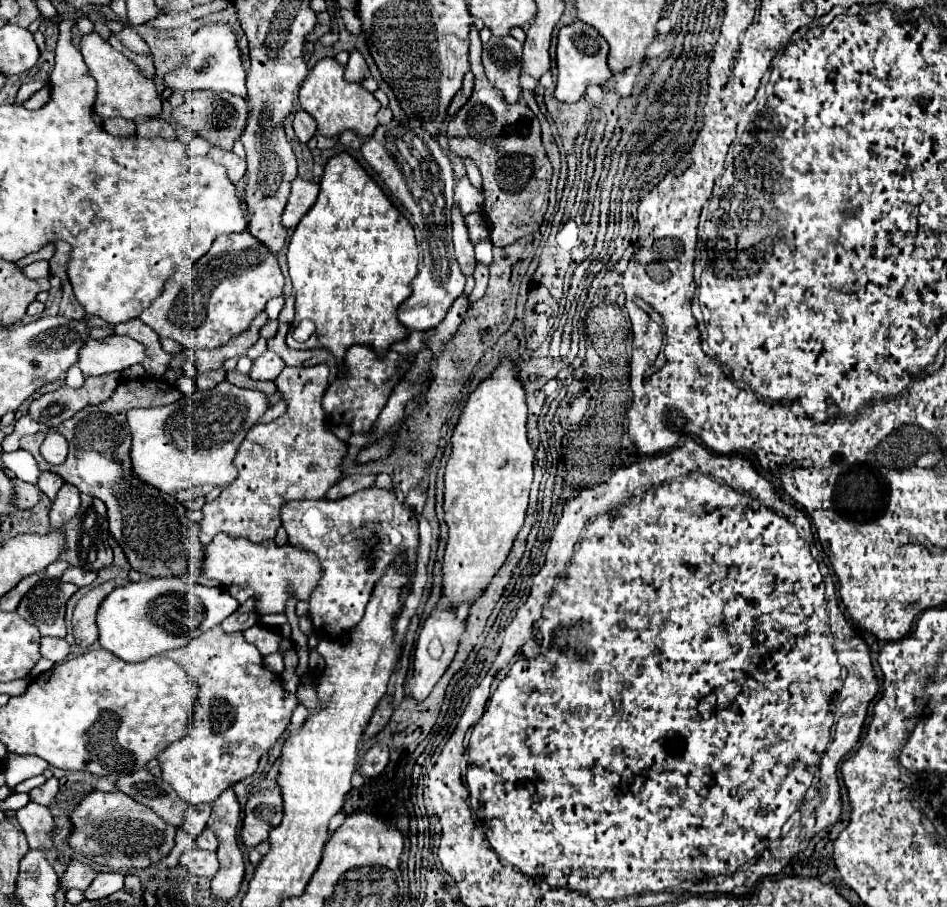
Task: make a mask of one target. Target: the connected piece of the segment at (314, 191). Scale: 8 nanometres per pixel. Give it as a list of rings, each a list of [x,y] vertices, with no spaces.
[[[296,177],[292,181],[288,205],[286,205],[284,215],[282,215],[282,223],[288,229],[294,229],[300,223],[300,219],[310,211],[310,207],[318,199],[318,191],[320,191],[320,187],[314,181],[304,181],[300,177]]]

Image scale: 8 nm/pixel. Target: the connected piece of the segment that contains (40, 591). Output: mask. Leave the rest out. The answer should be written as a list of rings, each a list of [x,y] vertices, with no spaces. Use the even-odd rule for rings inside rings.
[[[42,577],[20,601],[18,615],[36,625],[44,637],[64,637],[64,613],[68,599],[78,591],[76,585],[62,579]]]

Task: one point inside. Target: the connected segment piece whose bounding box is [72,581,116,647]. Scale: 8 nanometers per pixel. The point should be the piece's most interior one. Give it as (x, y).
(84, 629)

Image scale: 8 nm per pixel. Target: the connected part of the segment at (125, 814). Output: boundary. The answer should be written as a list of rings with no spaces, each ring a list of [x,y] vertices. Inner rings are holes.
[[[92,791],[84,795],[78,805],[70,811],[72,833],[66,845],[90,861],[108,867],[110,871],[128,871],[156,865],[174,847],[176,827],[160,819],[152,809],[136,803],[120,791],[102,793]]]

